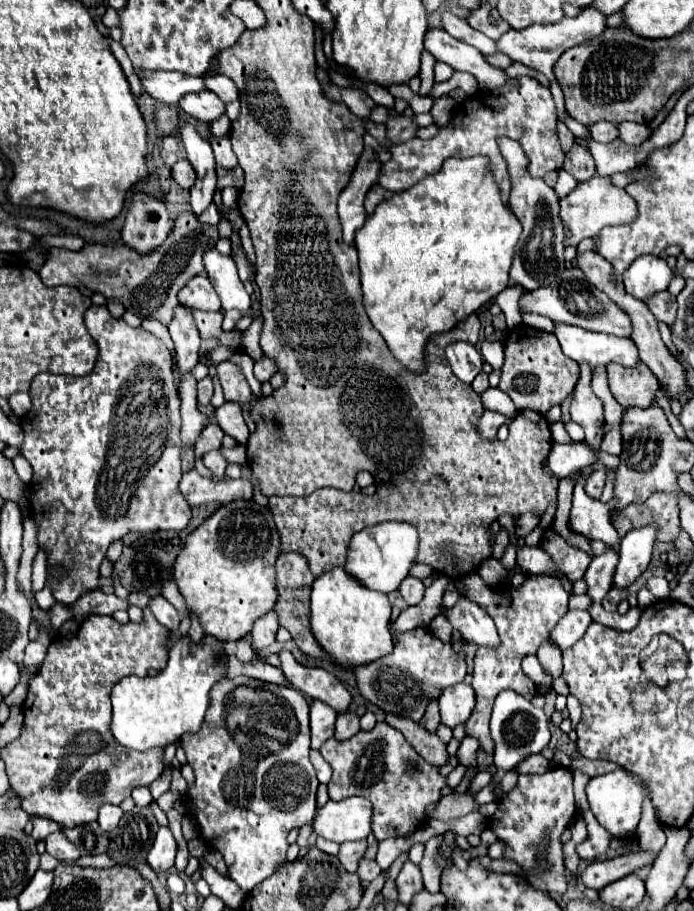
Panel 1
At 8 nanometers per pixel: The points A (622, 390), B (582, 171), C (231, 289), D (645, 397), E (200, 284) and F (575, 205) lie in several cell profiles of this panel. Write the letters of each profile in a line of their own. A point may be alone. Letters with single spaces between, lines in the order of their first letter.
A D
B
C
E
F

